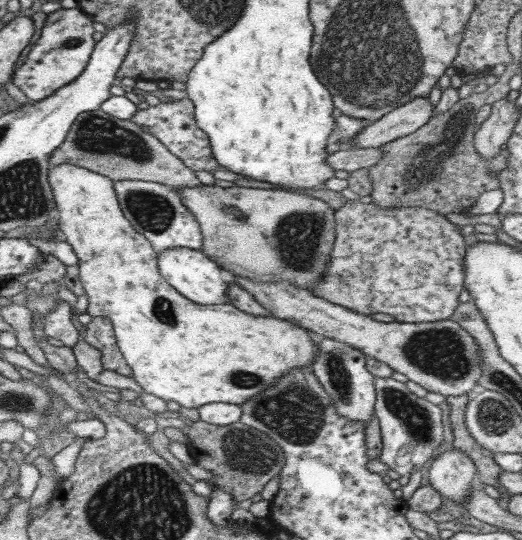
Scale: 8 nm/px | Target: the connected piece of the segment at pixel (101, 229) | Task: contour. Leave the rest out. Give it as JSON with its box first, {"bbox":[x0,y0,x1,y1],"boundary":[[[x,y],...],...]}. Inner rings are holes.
{"bbox":[48,163,317,409],"boundary":[[[61,163],[50,167],[48,182],[54,195],[55,215],[60,219],[58,227],[63,232],[63,240],[72,245],[79,258],[78,278],[89,296],[86,313],[92,317],[109,317],[116,343],[133,371],[133,379],[147,394],[165,402],[174,401],[181,408],[194,409],[207,403],[241,406],[291,368],[313,364],[317,343],[313,342],[309,331],[295,327],[295,323],[274,316],[255,317],[231,304],[197,304],[178,293],[161,276],[157,252],[151,242],[137,232],[123,214],[112,179],[84,167]]]}

